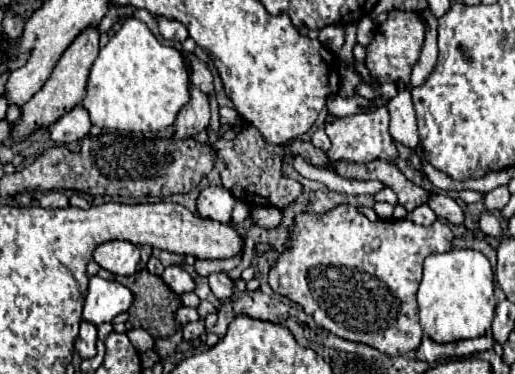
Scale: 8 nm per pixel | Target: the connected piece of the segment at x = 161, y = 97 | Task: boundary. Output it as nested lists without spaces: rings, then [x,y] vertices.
[[[127,20],[121,30],[101,48],[91,74],[87,94],[83,98],[83,106],[87,108],[91,122],[99,128],[107,130],[123,130],[123,132],[161,132],[171,126],[179,114],[179,110],[189,102],[189,70],[179,50],[161,44],[145,22]]]

